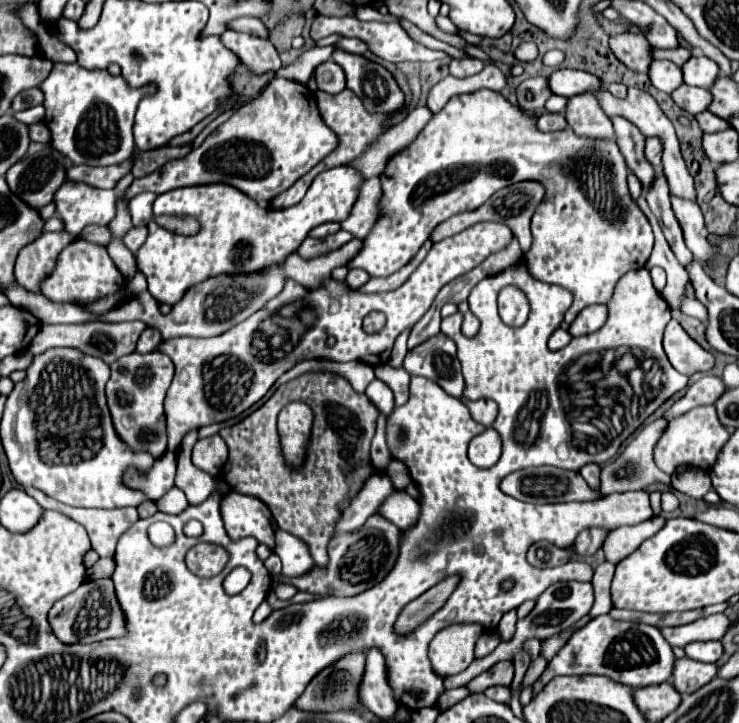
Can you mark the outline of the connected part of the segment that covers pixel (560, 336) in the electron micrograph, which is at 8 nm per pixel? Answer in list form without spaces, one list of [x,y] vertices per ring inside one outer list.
[[[555,329],[553,335],[549,337],[549,349],[551,349],[551,351],[561,349],[561,347],[565,347],[569,341],[571,341],[571,335],[569,335],[565,329]]]

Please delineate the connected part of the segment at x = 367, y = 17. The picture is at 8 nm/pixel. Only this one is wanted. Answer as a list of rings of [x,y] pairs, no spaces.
[[[361,5],[356,7],[356,17],[360,21],[383,21],[383,22],[393,22],[399,21],[397,17],[393,17],[390,13],[385,15],[381,14],[376,9],[373,9],[371,5]]]

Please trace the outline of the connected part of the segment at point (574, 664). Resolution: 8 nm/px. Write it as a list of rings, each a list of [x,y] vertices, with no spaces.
[[[609,615],[591,619],[585,627],[577,629],[559,653],[549,661],[543,675],[535,681],[535,693],[539,693],[557,675],[605,675],[617,683],[635,687],[659,685],[669,681],[675,655],[661,631],[647,623],[615,621]]]

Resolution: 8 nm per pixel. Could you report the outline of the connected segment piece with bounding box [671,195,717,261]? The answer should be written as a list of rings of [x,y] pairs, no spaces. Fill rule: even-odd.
[[[671,195],[671,207],[685,233],[685,243],[691,249],[691,253],[695,255],[695,259],[707,261],[713,253],[717,253],[717,247],[713,247],[707,241],[707,231],[703,225],[703,215],[699,211],[699,205],[691,199]]]

